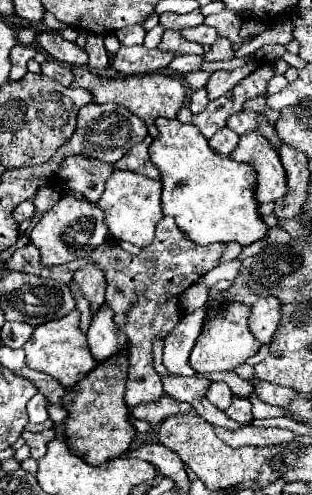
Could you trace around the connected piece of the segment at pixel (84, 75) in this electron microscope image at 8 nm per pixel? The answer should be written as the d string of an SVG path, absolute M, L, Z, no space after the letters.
M76 66L72 68L74 74L74 82L72 88L86 88L92 96L96 104L104 104L104 102L114 102L120 104L124 108L128 108L132 114L136 114L138 118L144 120L146 128L148 128L148 136L156 136L156 126L154 120L158 116L162 118L176 118L178 110L184 106L186 102L186 88L182 84L180 78L172 78L168 74L142 74L142 76L128 76L128 78L102 78L96 74L90 74L90 70L86 66Z

